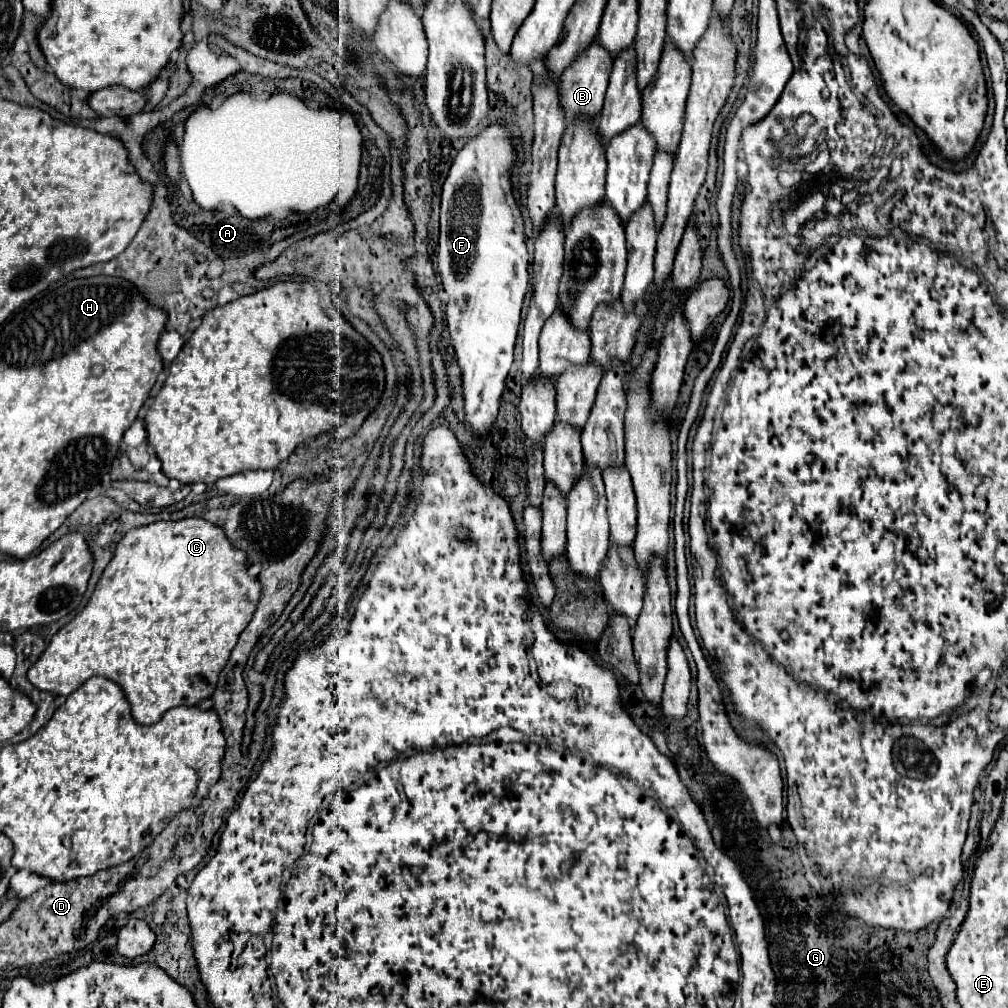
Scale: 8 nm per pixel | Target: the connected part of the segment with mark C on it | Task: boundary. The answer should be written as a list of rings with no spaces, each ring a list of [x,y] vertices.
[[[181,519],[181,521],[157,521],[151,525],[143,525],[143,527],[135,527],[131,531],[127,531],[127,535],[117,543],[115,547],[115,555],[109,561],[109,565],[105,567],[91,599],[89,605],[79,613],[70,623],[57,631],[51,639],[51,643],[47,645],[45,653],[37,659],[37,663],[31,665],[27,679],[31,681],[33,687],[37,687],[39,691],[47,691],[47,693],[57,693],[57,695],[71,695],[79,685],[83,685],[89,677],[93,675],[101,675],[107,677],[111,681],[115,681],[117,685],[121,685],[127,703],[131,705],[131,715],[137,723],[141,725],[149,725],[155,723],[157,719],[161,719],[161,715],[171,709],[171,707],[179,707],[179,705],[197,705],[199,701],[211,697],[213,693],[213,685],[217,683],[217,675],[219,671],[225,667],[229,653],[233,649],[233,645],[237,643],[237,637],[241,633],[241,629],[245,629],[245,625],[249,623],[249,617],[253,615],[253,609],[257,605],[257,597],[259,597],[261,585],[257,585],[255,577],[247,575],[247,565],[245,565],[245,553],[241,553],[239,549],[233,549],[233,545],[229,545],[225,533],[221,533],[221,527],[207,523],[203,519]]]

